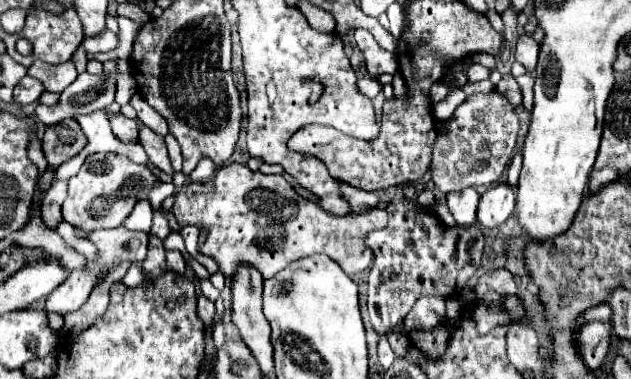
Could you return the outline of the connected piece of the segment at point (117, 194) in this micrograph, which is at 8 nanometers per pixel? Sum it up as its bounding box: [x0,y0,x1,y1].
[63,154,157,232]

